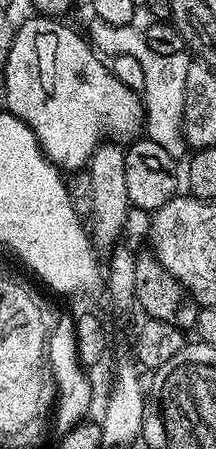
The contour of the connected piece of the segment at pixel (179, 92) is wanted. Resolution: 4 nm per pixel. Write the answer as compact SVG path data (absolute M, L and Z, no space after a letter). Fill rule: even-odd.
M96 16L90 21L86 35L91 46L101 56L108 59L114 56L130 56L142 65L144 89L140 98L143 103L142 131L145 138L161 145L172 159L183 160L187 156L188 146L181 132L181 123L185 107L186 76L192 62L191 54L185 50L169 56L155 53L150 45L146 45L143 32L132 23L126 26L110 25Z

